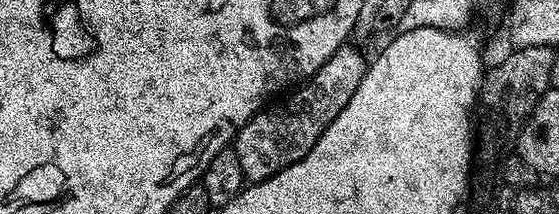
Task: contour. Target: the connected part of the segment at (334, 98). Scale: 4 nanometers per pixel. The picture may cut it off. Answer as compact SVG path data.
M343 45L337 50L318 71L313 72L312 79L289 93L294 95L286 94L278 107L266 106L242 125L235 136L235 150L246 180L270 179L295 161L307 157L331 121L335 121L347 101L355 97L355 89L359 89L359 83L365 76L367 59L361 56L359 48L349 46Z

